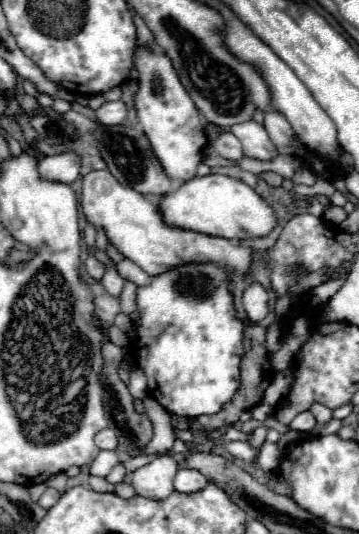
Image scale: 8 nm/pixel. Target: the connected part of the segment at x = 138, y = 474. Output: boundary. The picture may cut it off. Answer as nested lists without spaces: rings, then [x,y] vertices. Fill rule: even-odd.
[[[172,455],[154,459],[152,463],[136,469],[132,473],[132,487],[138,495],[164,501],[174,493],[174,475],[178,473],[178,463]]]

